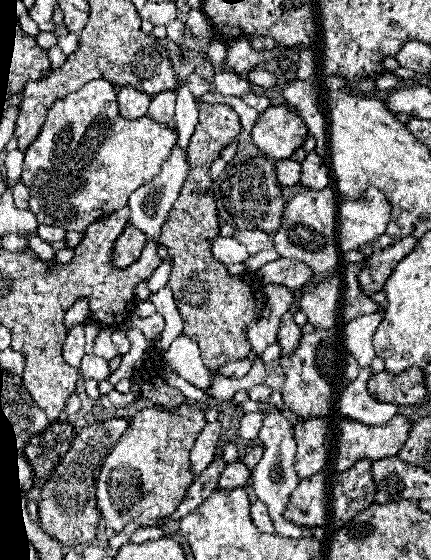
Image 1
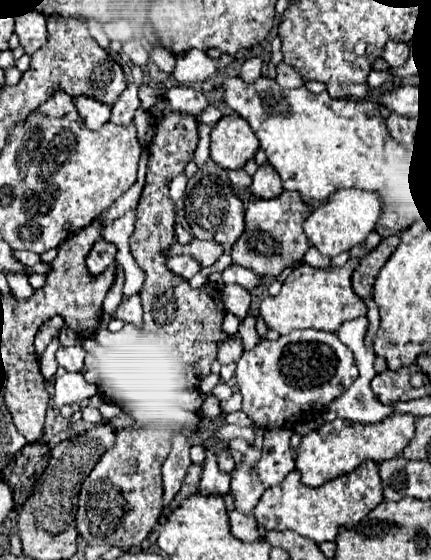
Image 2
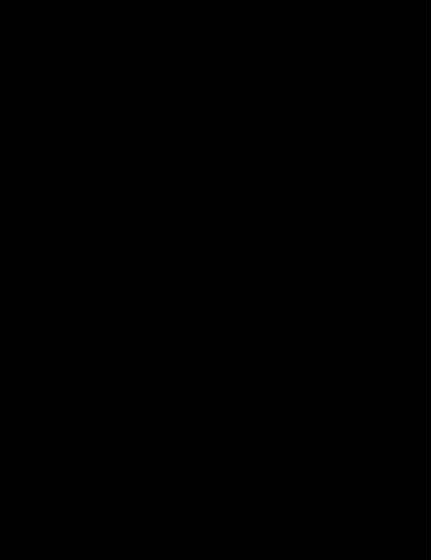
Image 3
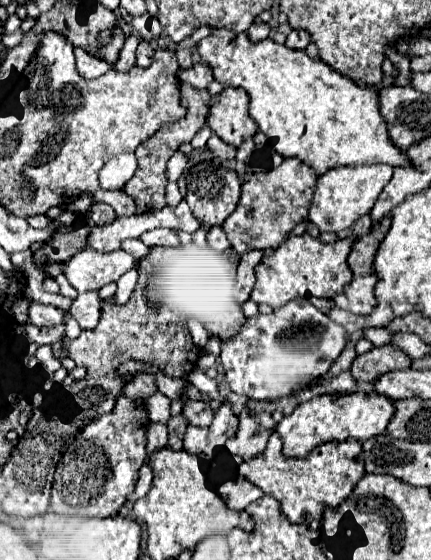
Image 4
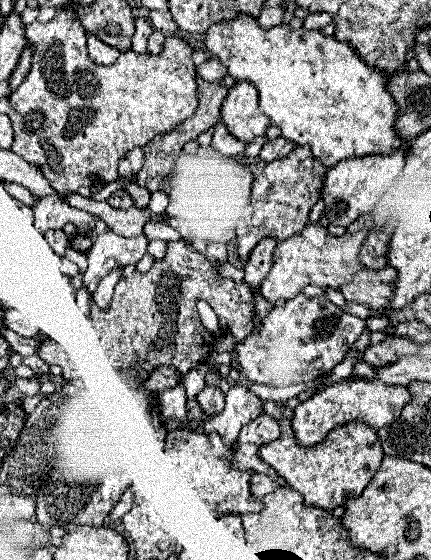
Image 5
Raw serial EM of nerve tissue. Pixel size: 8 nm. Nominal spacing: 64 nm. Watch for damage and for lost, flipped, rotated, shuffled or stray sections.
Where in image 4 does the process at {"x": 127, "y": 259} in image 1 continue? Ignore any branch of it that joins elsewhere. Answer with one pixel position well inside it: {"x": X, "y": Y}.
{"x": 102, "y": 214}

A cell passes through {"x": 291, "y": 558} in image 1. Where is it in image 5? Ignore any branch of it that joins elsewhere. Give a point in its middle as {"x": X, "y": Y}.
{"x": 199, "y": 483}

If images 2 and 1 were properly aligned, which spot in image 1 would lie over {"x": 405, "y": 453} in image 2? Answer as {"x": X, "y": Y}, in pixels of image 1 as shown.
{"x": 403, "y": 454}

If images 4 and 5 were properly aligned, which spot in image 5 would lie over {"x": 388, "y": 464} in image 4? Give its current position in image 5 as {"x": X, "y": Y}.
{"x": 403, "y": 451}

